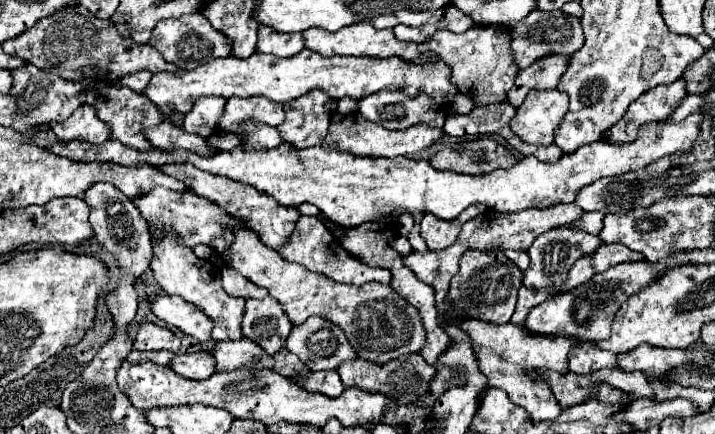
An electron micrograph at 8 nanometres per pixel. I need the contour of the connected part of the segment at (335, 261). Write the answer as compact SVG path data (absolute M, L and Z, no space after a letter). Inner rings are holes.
M300 216L300 220L296 222L294 234L288 238L288 242L278 248L276 252L280 252L280 256L288 262L296 262L296 264L304 264L306 268L310 268L312 272L320 272L326 274L328 278L342 282L342 284L366 284L366 282L390 282L390 272L386 268L370 268L368 264L352 258L340 244L338 240L332 238L332 234L328 234L328 230L322 226L320 218L316 216Z

